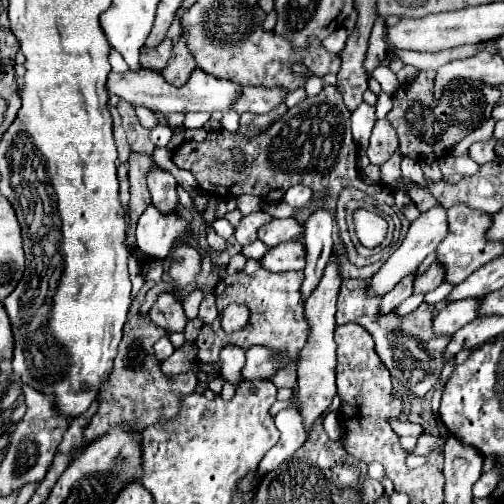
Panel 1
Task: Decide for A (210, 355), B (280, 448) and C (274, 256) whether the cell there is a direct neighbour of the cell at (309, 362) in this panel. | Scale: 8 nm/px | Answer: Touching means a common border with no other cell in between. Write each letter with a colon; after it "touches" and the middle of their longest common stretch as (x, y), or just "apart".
A: touches (303, 346)
B: touches (301, 413)
C: apart

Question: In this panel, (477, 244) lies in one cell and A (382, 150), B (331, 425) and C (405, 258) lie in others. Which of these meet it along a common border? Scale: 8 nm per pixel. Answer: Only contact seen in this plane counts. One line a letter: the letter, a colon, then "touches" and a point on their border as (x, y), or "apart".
A: apart
B: apart
C: touches (445, 230)

